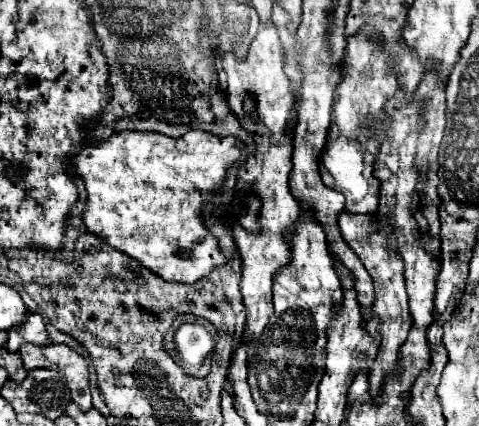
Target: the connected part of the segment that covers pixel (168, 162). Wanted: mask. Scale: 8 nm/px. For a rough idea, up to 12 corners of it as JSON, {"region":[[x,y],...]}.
{"region":[[120,131],[72,157],[86,231],[164,281],[226,263],[202,205],[234,137]]}

